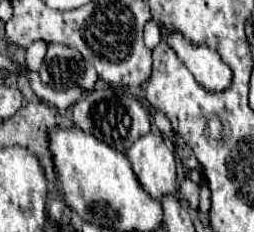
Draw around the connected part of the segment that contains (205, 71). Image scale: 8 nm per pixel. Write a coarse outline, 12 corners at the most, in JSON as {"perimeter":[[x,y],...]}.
{"perimeter":[[171,34],[171,46],[205,90],[231,84],[231,68],[207,46]]}

